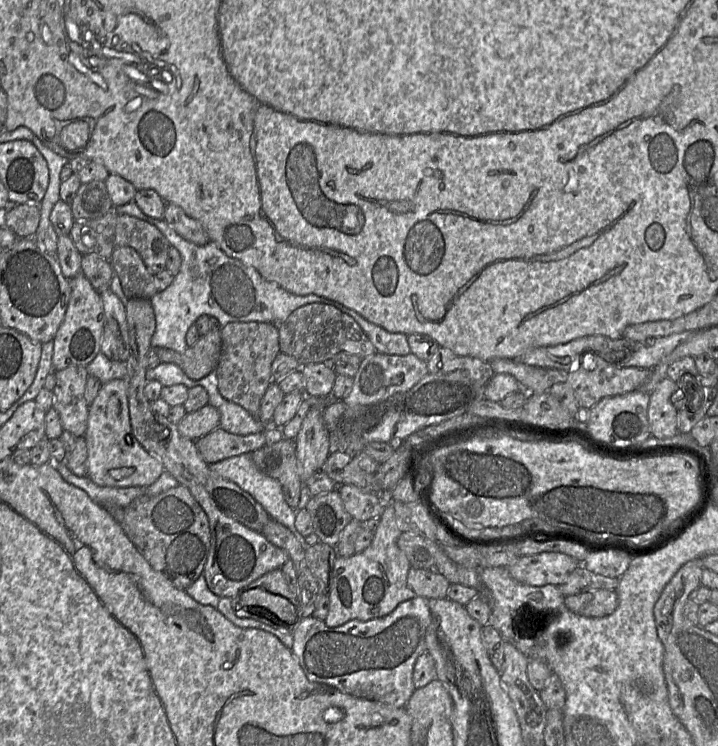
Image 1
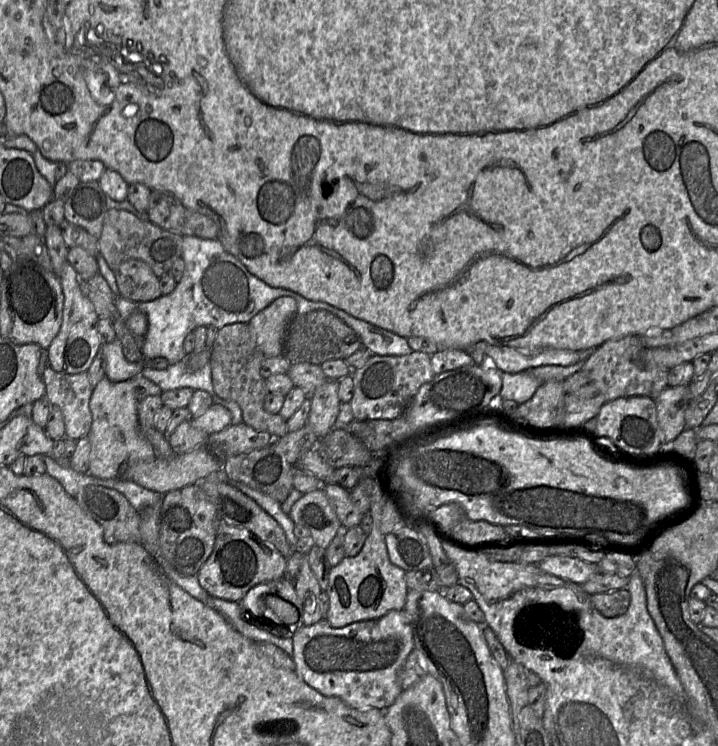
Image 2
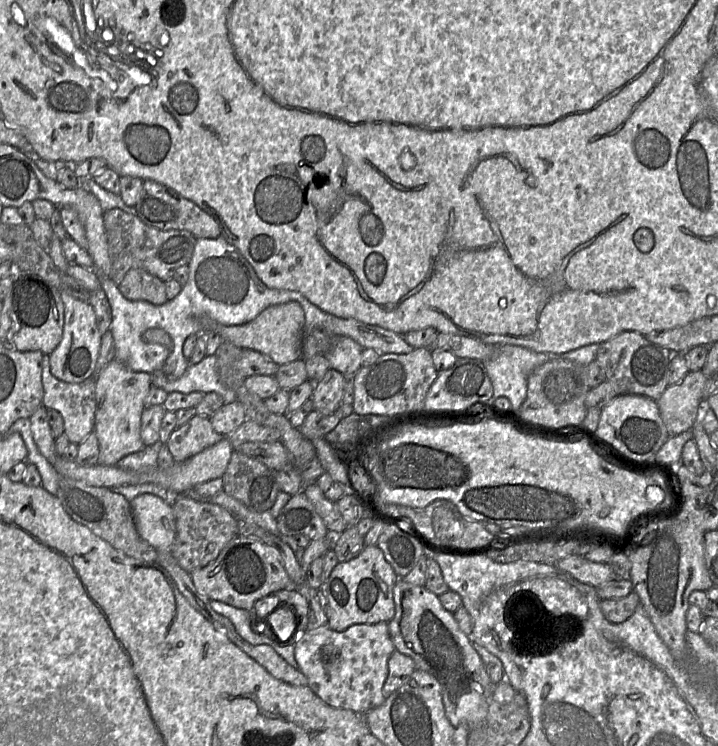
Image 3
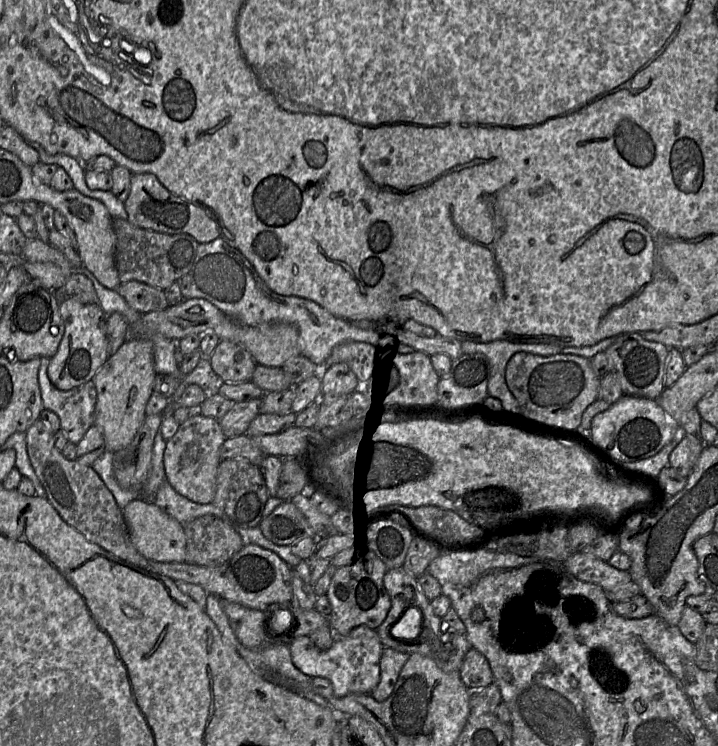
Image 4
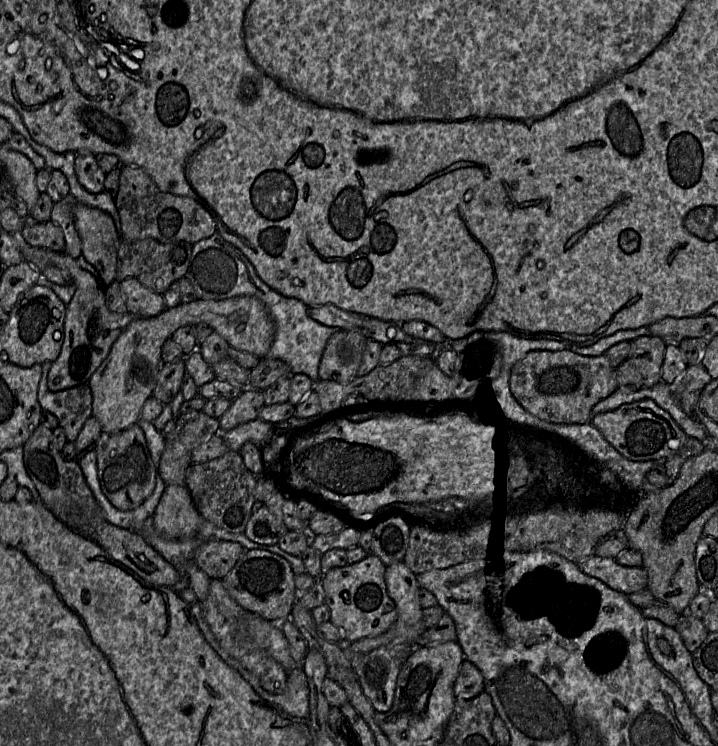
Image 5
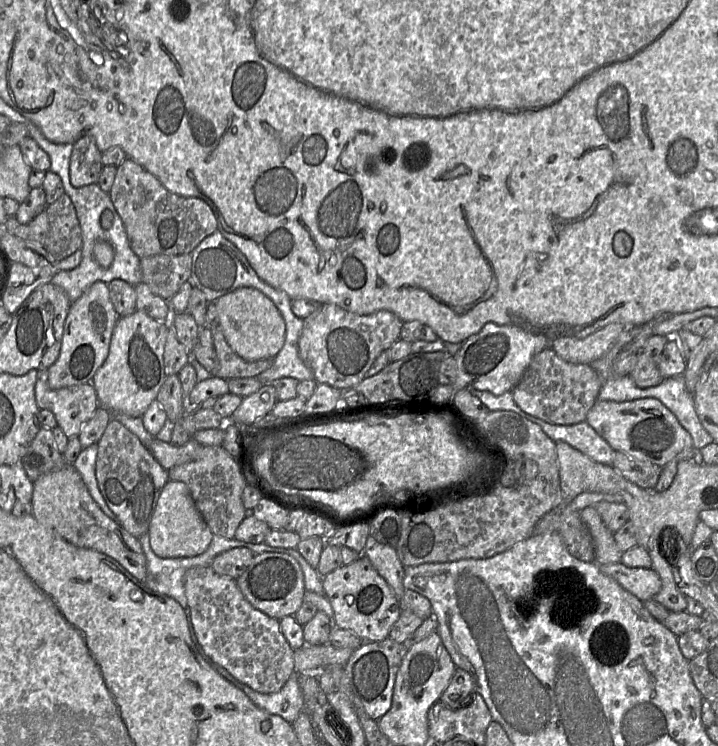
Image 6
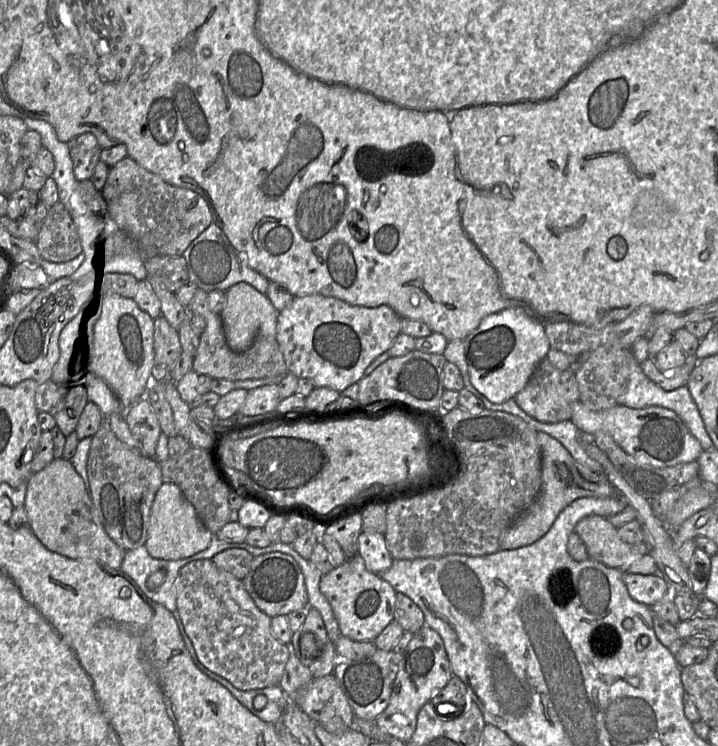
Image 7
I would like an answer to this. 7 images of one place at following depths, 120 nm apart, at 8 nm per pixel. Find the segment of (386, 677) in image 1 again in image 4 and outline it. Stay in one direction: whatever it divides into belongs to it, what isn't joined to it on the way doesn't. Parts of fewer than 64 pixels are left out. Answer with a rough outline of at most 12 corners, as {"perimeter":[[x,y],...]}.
{"perimeter":[[358,626],[327,650],[308,635],[289,647],[294,665],[330,680],[336,697],[371,695],[383,645]]}

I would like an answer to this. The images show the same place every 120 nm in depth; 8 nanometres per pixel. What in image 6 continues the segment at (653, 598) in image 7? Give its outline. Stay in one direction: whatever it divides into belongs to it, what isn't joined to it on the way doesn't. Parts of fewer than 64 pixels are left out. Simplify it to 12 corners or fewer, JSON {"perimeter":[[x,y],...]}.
{"perimeter":[[652,568],[599,569],[642,602],[662,586]]}

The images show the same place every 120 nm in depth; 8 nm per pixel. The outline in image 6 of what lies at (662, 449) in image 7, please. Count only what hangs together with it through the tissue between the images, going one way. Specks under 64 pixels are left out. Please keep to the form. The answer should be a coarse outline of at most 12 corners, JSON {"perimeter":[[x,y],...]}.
{"perimeter":[[658,399],[597,400],[587,422],[615,452],[663,468],[693,447]]}

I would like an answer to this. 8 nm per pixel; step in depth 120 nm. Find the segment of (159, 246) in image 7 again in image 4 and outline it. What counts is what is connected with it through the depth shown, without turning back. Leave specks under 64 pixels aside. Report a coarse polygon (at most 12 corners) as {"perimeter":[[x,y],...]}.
{"perimeter":[[132,173],[127,220],[198,243],[220,237],[205,209],[152,173]]}

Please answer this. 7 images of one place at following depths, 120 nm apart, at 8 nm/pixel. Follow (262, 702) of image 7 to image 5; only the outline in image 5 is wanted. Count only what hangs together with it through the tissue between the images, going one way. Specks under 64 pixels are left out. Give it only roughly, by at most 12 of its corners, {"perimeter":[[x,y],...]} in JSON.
{"perimeter":[[224,650],[217,653],[260,697],[308,720],[309,687],[302,666],[288,672],[283,693],[258,677]]}

